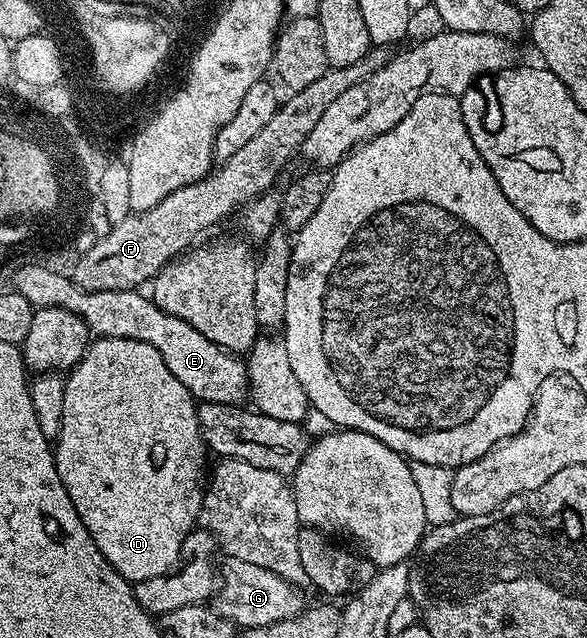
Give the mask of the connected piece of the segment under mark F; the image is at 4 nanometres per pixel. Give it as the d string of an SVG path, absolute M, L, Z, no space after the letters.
M371 46L370 51L355 64L327 68L319 80L289 94L267 125L226 163L211 170L200 182L176 189L175 193L164 197L152 209L132 213L124 221L113 224L108 234L95 240L93 246L87 252L85 250L76 264L71 266L70 276L74 284L84 292L114 292L137 290L145 282L147 284L153 280L167 263L181 256L200 233L218 224L232 210L239 210L269 192L280 170L294 153L299 152L306 136L320 121L328 105L332 105L344 90L382 69L391 56L389 48Z

